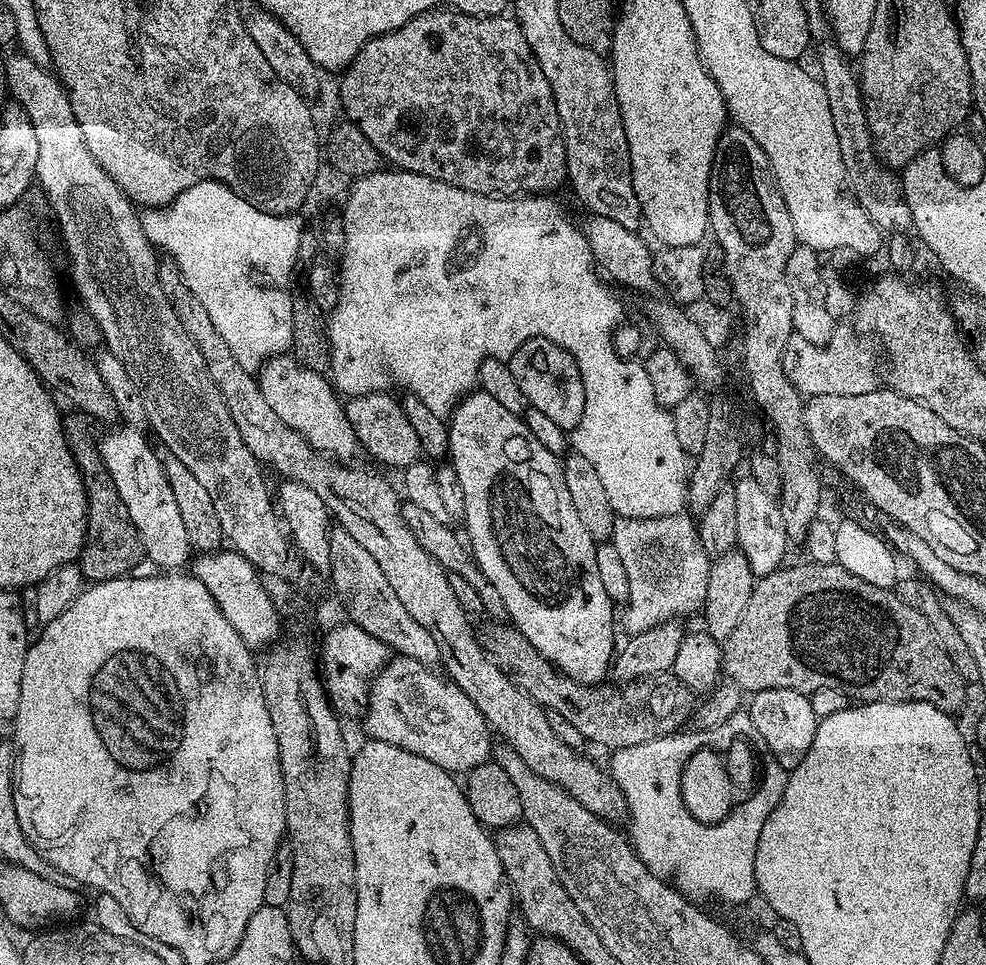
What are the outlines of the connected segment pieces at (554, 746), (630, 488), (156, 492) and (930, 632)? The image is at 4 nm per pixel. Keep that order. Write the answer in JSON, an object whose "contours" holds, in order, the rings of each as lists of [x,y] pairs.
{"contours":[[[[172,259],[159,261],[158,282],[162,286],[162,294],[166,294],[170,306],[174,306],[178,322],[182,322],[186,334],[190,334],[194,346],[202,354],[202,362],[206,362],[206,370],[210,370],[210,378],[214,378],[214,386],[218,386],[226,402],[226,410],[230,410],[230,418],[234,418],[234,426],[238,426],[238,434],[242,434],[242,442],[246,442],[246,450],[250,450],[261,465],[281,472],[284,480],[302,482],[310,486],[318,498],[322,498],[331,519],[344,528],[346,534],[358,542],[358,546],[363,546],[374,557],[374,562],[378,562],[378,566],[382,566],[386,582],[390,582],[394,594],[398,594],[402,606],[406,606],[406,611],[410,613],[410,618],[414,618],[418,626],[426,626],[426,630],[430,630],[434,642],[438,642],[440,664],[445,668],[443,671],[447,679],[453,680],[462,694],[466,694],[470,702],[478,706],[488,721],[489,729],[494,730],[499,739],[501,736],[504,739],[501,741],[513,748],[518,758],[522,758],[522,762],[534,770],[534,774],[566,790],[570,798],[582,802],[582,806],[596,816],[602,816],[609,822],[623,821],[628,803],[611,775],[605,769],[603,772],[594,761],[580,756],[584,754],[578,754],[577,749],[566,746],[566,742],[554,734],[548,712],[536,704],[534,698],[525,694],[503,668],[488,659],[477,629],[472,629],[473,621],[462,610],[458,598],[454,598],[454,590],[450,590],[448,573],[430,554],[426,554],[426,550],[414,538],[411,526],[404,521],[401,493],[397,489],[395,492],[391,482],[382,473],[375,472],[380,471],[375,467],[351,468],[351,463],[319,452],[310,446],[310,442],[306,442],[306,438],[302,438],[302,434],[298,434],[298,430],[290,430],[290,426],[286,426],[286,422],[282,422],[282,418],[278,418],[278,414],[266,406],[257,377],[242,367],[238,358],[234,358],[222,334],[214,330],[210,314],[206,314],[202,302],[194,298],[194,290],[186,286]]],[[[381,170],[361,176],[355,181],[360,205],[358,211],[346,217],[346,248],[352,251],[352,293],[346,296],[346,318],[342,318],[336,327],[336,357],[330,365],[330,379],[337,391],[345,397],[365,396],[371,392],[387,389],[393,380],[404,387],[405,393],[422,398],[423,404],[434,410],[434,414],[447,417],[452,409],[477,387],[479,366],[488,357],[508,361],[527,340],[541,336],[558,346],[565,348],[572,355],[578,370],[582,374],[582,390],[586,394],[586,402],[582,410],[582,422],[570,432],[571,447],[582,458],[586,458],[598,473],[602,487],[606,489],[606,498],[610,498],[610,506],[617,517],[628,516],[629,521],[672,516],[676,512],[684,512],[688,503],[688,478],[690,460],[678,446],[678,437],[674,435],[674,418],[671,411],[659,404],[651,386],[650,376],[643,363],[635,359],[623,360],[625,357],[616,352],[612,345],[613,332],[625,318],[624,308],[620,300],[607,288],[609,285],[602,279],[598,271],[596,259],[592,256],[590,242],[586,242],[583,231],[568,221],[566,213],[552,194],[521,194],[515,198],[498,196],[480,196],[476,192],[467,192],[458,186],[450,186],[446,182],[438,182],[434,178],[426,178],[422,174],[403,170]]],[[[128,427],[128,476],[116,476],[114,486],[118,486],[118,494],[130,514],[130,520],[140,535],[140,541],[144,547],[144,555],[150,561],[153,560],[160,570],[180,570],[187,562],[188,556],[193,555],[190,546],[190,538],[186,538],[186,525],[182,522],[182,514],[178,511],[178,501],[174,499],[174,490],[170,490],[170,482],[166,482],[164,465],[161,457],[156,457],[154,449],[148,445],[149,437],[145,433]]],[[[801,562],[789,564],[775,568],[770,574],[759,577],[756,582],[756,589],[750,594],[750,602],[746,602],[746,614],[742,618],[742,622],[738,622],[734,634],[730,634],[730,638],[723,641],[722,651],[724,653],[723,675],[748,694],[762,690],[774,690],[775,688],[798,690],[805,694],[811,694],[823,688],[833,688],[834,690],[842,690],[856,702],[870,700],[906,702],[913,700],[914,702],[926,702],[930,706],[949,714],[956,714],[956,711],[964,704],[966,682],[958,674],[958,670],[954,670],[954,662],[948,657],[947,647],[936,635],[933,628],[928,625],[926,618],[922,618],[922,614],[918,614],[918,610],[906,606],[906,602],[902,602],[902,598],[896,595],[892,588],[883,588],[882,586],[874,586],[870,582],[862,582],[862,578],[858,578],[858,574],[850,574],[850,570],[846,570],[838,563]]]]}

